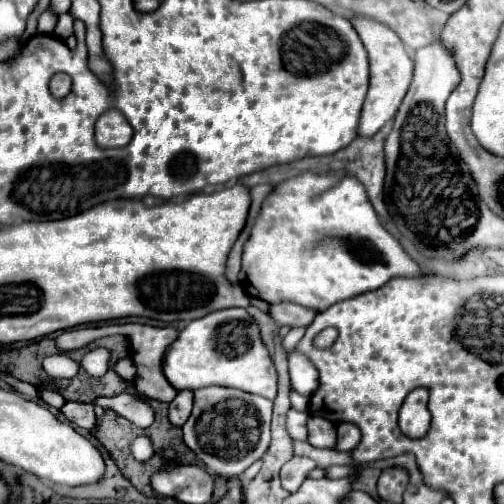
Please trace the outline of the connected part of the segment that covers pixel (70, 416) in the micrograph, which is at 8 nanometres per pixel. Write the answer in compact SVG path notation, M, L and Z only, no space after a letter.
M68 401L64 403L64 407L60 409L64 413L64 417L82 427L82 429L94 429L96 425L96 417L94 417L94 405L90 403L76 403L76 401Z

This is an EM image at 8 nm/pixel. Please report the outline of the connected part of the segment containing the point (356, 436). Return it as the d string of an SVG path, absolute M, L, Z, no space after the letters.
M340 423L337 425L336 451L351 451L358 445L361 433L358 427L352 423Z

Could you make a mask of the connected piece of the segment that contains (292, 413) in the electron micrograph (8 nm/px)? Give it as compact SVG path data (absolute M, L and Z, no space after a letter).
M290 409L288 417L286 417L286 429L288 431L306 431L306 421L308 421L308 413Z

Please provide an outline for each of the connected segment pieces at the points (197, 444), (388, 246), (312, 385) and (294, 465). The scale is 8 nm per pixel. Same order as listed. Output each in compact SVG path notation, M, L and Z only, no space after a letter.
M204 387L194 391L194 409L184 431L184 443L196 453L202 467L218 477L232 479L262 459L270 445L272 401L240 389Z
M302 173L276 185L276 191L272 191L262 205L262 211L256 219L248 243L244 245L242 255L242 277L248 295L258 297L270 305L282 301L298 303L318 313L338 301L374 291L388 283L392 277L418 277L420 273L422 269L402 249L400 241L380 223L360 181L348 175L334 173Z
M292 351L288 357L288 367L290 367L292 387L300 395L310 397L312 389L316 389L316 383L318 383L318 371L314 369L312 361L308 361L308 357L302 355L300 351Z
M292 457L280 471L280 479L282 479L282 487L288 493L296 493L296 489L302 485L302 481L306 479L308 471L312 471L316 467L316 463L308 457Z

